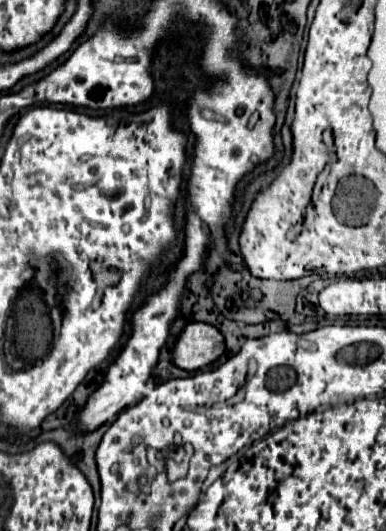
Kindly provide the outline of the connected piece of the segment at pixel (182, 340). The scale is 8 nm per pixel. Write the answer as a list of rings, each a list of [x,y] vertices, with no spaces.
[[[189,323],[175,345],[173,363],[187,371],[197,371],[225,353],[221,331],[209,323]]]

